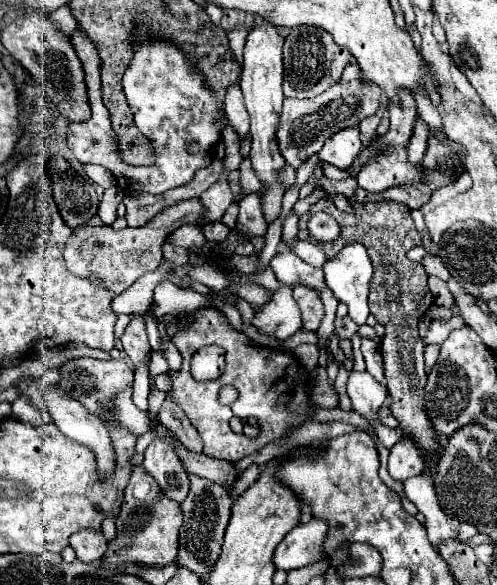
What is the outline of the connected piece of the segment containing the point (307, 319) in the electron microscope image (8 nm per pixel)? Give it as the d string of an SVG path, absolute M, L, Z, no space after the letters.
M296 286L293 289L293 297L302 311L302 323L306 331L316 331L322 317L324 317L324 305L316 291L305 286Z

